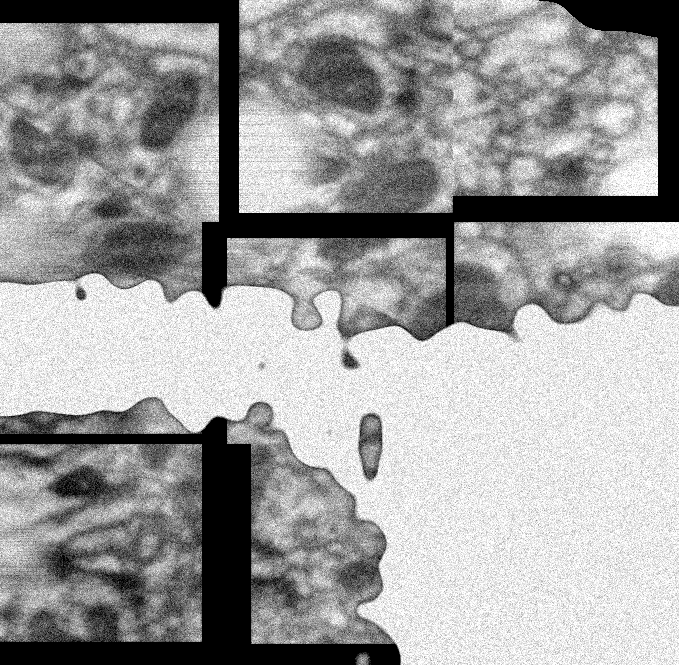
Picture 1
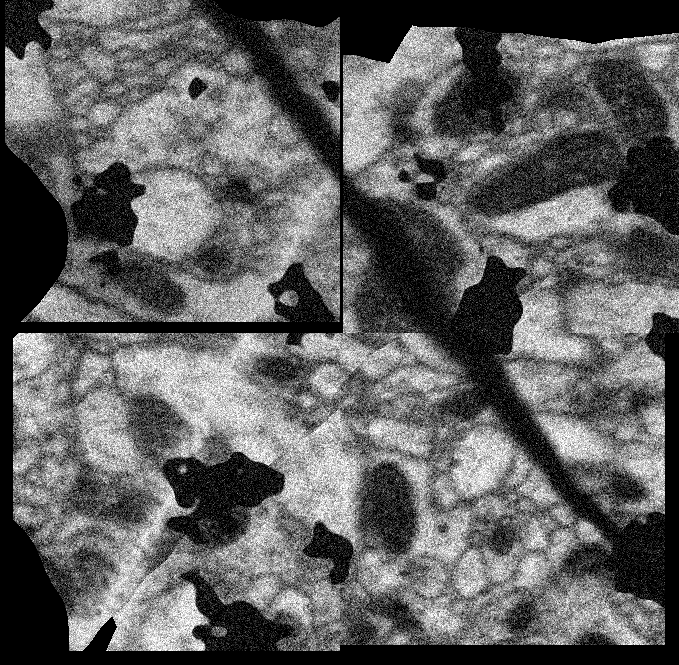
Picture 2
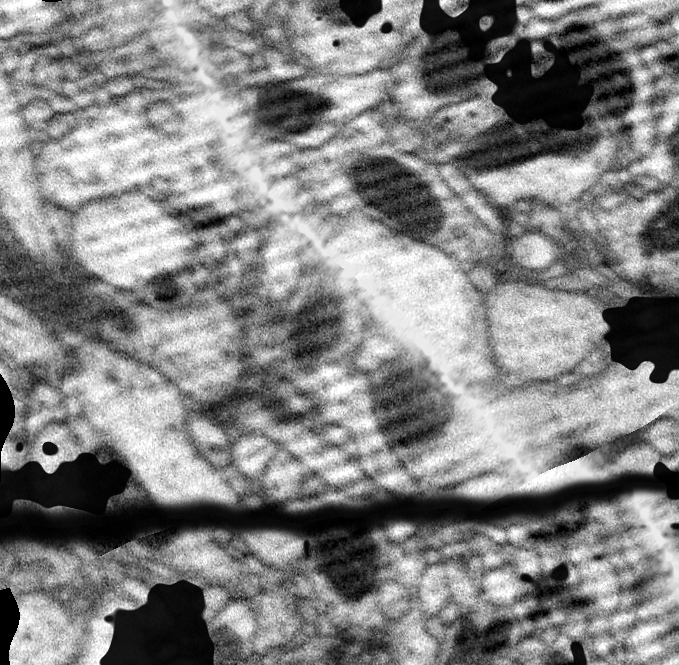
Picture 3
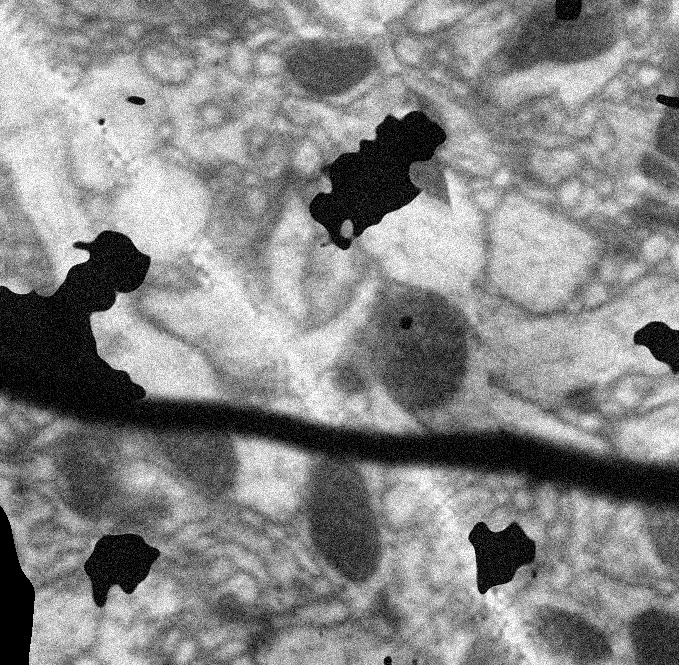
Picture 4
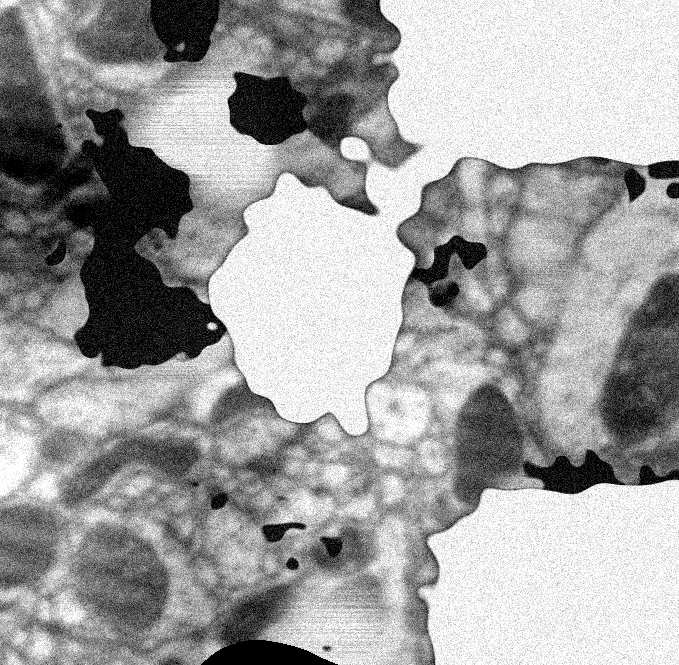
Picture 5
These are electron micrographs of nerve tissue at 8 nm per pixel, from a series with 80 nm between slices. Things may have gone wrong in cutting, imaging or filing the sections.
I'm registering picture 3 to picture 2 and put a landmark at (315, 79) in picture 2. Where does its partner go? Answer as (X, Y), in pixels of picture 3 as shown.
(303, 41)

